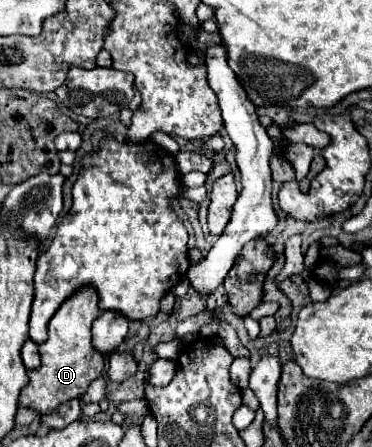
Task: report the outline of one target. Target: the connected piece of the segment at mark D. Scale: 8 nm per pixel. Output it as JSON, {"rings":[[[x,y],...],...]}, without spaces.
{"rings":[[[86,287],[74,293],[66,303],[56,311],[48,323],[48,339],[40,345],[40,369],[30,369],[30,383],[20,391],[20,405],[34,409],[40,415],[52,413],[60,403],[82,397],[86,387],[100,377],[104,369],[102,353],[94,351],[90,345],[90,327],[92,321],[100,315],[98,295],[94,289]]]}

